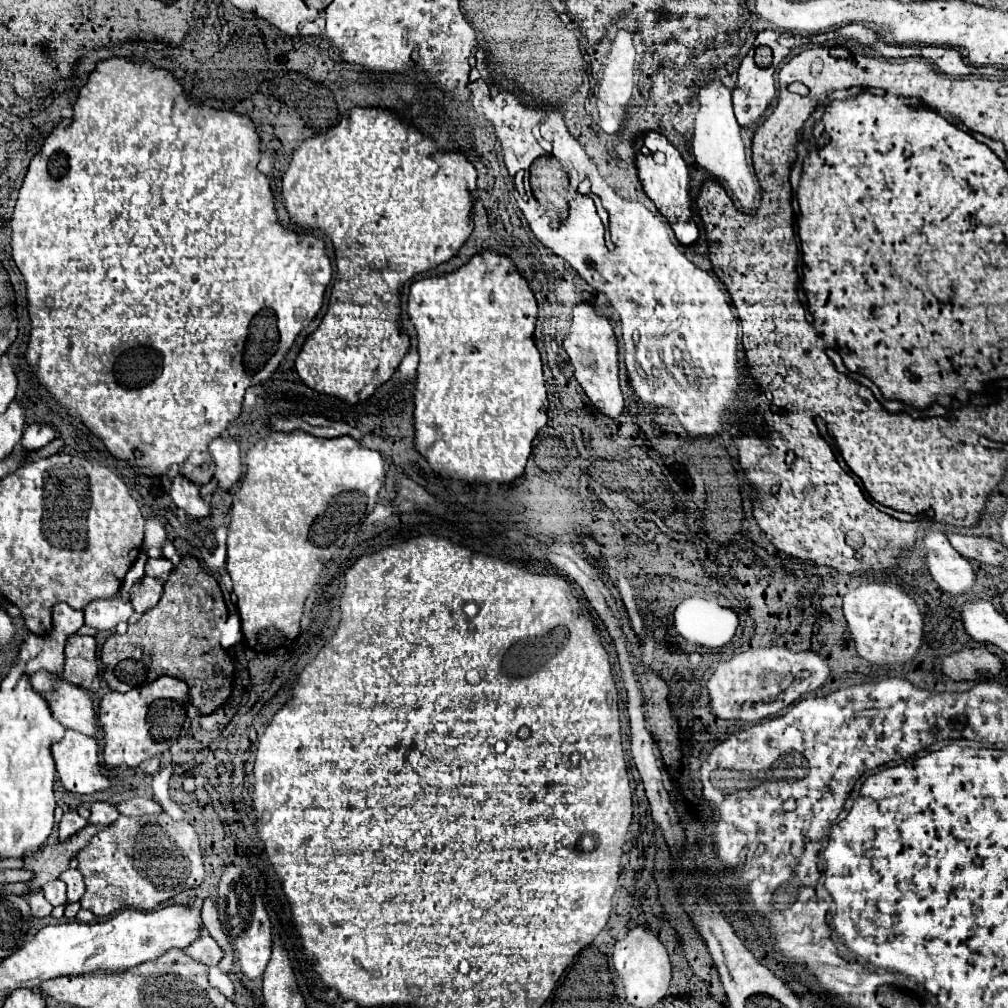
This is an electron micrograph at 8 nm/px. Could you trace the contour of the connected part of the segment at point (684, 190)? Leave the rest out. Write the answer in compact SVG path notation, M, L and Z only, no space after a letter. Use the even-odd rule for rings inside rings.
M647 133L643 139L639 139L637 143L643 143L649 149L649 155L645 153L637 153L635 165L639 171L639 179L643 183L643 189L647 193L647 197L657 205L659 213L673 223L675 227L675 235L683 245L693 243L687 235L687 227L695 227L693 221L693 211L691 211L691 177L689 177L689 169L681 157L681 153L667 141L667 137L663 137L661 133ZM675 215L683 215L681 221L675 219Z

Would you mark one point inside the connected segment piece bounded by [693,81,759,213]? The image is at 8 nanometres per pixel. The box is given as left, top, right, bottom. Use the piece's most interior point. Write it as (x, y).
(717, 145)

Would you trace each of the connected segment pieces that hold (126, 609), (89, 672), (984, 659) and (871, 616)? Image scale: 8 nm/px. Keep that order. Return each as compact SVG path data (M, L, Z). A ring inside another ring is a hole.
M121 597L115 599L97 599L91 601L85 609L85 625L93 627L97 631L109 631L115 629L117 623L127 621L133 613L131 605L121 601Z
M69 635L65 643L65 669L63 677L69 683L85 687L89 691L97 691L101 677L97 669L95 657L95 639L85 635Z
M975 647L943 657L941 669L953 681L975 681L979 675L997 675L1001 671L1001 661L985 647Z
M863 583L843 597L843 613L863 659L877 665L893 665L909 663L917 655L923 641L923 617L915 601L903 591L887 583Z

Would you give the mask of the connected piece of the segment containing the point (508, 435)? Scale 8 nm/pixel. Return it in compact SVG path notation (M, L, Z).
M489 253L489 257L473 257L467 265L459 267L455 273L435 279L419 279L411 285L409 303L407 303L409 321L417 331L417 351L419 351L419 367L417 367L417 383L415 383L415 451L425 457L429 467L441 479L487 485L487 483L511 483L523 475L525 463L531 455L533 439L547 425L547 391L541 373L541 355L533 343L533 329L537 321L537 303L527 285L527 281L515 271L513 263L507 257L497 253Z

